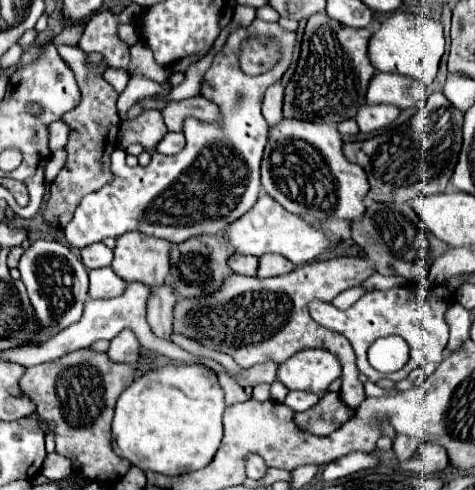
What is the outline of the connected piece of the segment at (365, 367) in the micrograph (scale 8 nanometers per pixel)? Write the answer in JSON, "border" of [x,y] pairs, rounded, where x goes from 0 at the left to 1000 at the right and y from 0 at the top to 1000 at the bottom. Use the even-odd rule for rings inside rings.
{"border":[[[848,586],[838,590],[838,598],[836,588],[768,596],[731,633],[714,633],[714,629],[703,627],[695,616],[661,612],[651,620],[651,637],[655,637],[655,649],[663,649],[676,665],[684,665],[684,669],[693,669],[701,678],[722,682],[739,698],[739,706],[747,714],[747,727],[752,727],[752,751],[781,780],[794,780],[802,771],[819,771],[819,776],[840,780],[840,776],[857,771],[857,763],[869,751],[895,747],[903,739],[924,743],[933,735],[933,714],[941,706],[941,694],[945,694],[945,661],[937,653],[937,641],[941,641],[941,629],[945,629],[945,612],[954,604],[949,592],[941,588],[941,608],[933,608],[928,616],[878,616],[872,598],[865,596],[855,590],[851,594]],[[823,682],[836,682],[836,686],[853,690],[853,698],[865,710],[865,722],[861,722],[857,743],[840,759],[806,763],[806,759],[794,759],[789,751],[781,751],[781,743],[773,739],[773,710],[794,690],[823,686]]]}

